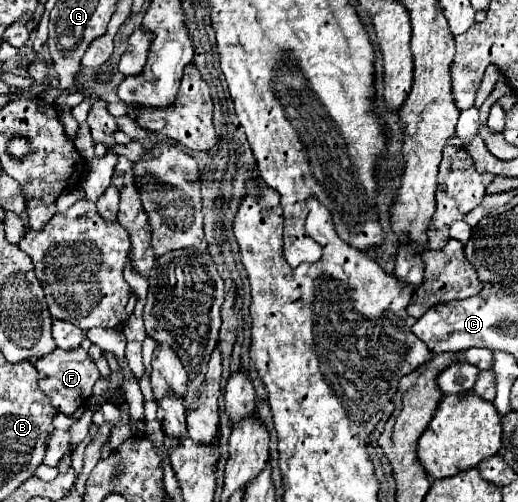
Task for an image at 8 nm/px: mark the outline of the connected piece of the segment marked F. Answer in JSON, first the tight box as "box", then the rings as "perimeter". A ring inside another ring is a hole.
{"box":[35,349,99,415],"perimeter":[[[55,349],[51,355],[39,359],[35,363],[35,369],[39,371],[39,387],[41,387],[41,391],[65,415],[75,413],[77,407],[83,405],[83,401],[91,397],[91,389],[93,389],[95,381],[99,379],[99,369],[97,369],[95,361],[91,359],[91,355],[85,349],[75,349],[75,351]]]}

